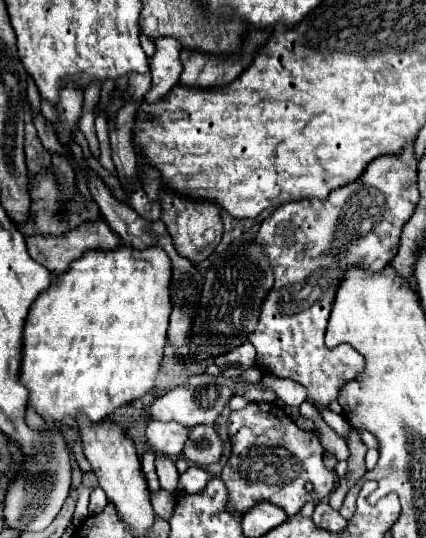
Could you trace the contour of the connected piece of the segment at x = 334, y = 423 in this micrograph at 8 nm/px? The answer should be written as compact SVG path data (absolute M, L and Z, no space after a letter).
M317 407L317 409L319 409L319 413L321 413L321 417L323 417L323 421L325 421L331 429L335 429L341 437L345 437L345 435L347 435L349 425L347 425L347 421L345 421L341 415L333 413L329 407Z

